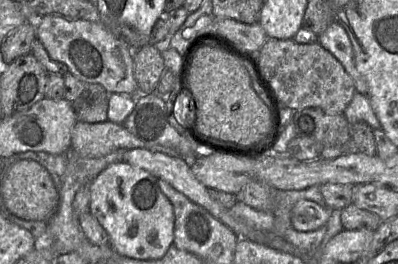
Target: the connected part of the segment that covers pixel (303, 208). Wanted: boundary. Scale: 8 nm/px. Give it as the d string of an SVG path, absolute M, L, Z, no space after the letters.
M299 200L291 211L292 227L302 232L317 230L327 224L331 210L312 200Z

